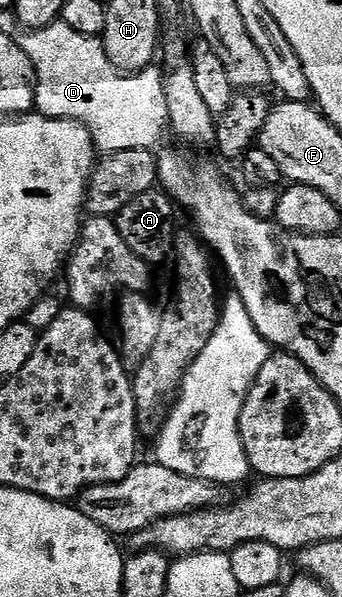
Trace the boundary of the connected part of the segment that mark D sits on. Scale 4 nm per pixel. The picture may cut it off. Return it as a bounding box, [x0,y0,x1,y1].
[18,20,169,155]

